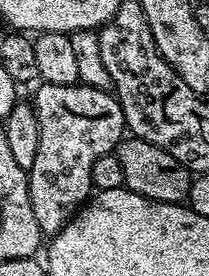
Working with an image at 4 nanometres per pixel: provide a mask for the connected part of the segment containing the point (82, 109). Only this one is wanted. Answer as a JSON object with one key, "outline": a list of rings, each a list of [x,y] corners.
{"outline":[[[41,83],[30,97],[32,113],[38,122],[38,155],[34,166],[27,169],[30,205],[33,206],[35,221],[45,237],[51,238],[61,232],[80,211],[82,205],[93,195],[92,171],[98,158],[113,155],[117,144],[126,136],[126,125],[122,106],[111,91],[75,84]]]}

